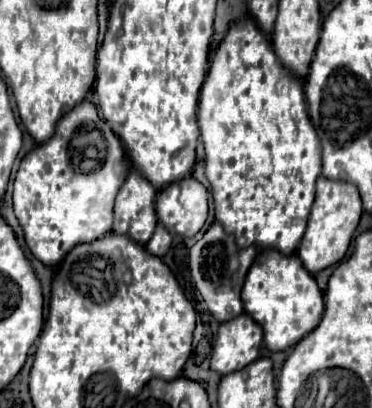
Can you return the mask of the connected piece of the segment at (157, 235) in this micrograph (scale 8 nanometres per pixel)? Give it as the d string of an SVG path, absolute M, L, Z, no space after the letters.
M157 223L157 229L155 229L151 241L145 245L147 251L153 253L153 255L157 255L157 257L163 257L167 253L169 245L171 245L171 233L165 229L163 223Z

